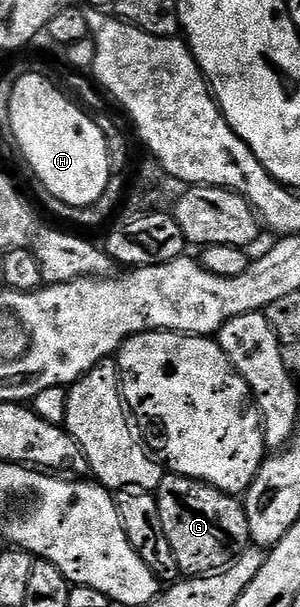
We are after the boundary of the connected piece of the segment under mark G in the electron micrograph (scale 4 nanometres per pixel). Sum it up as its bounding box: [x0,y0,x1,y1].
[154,473,250,576]

